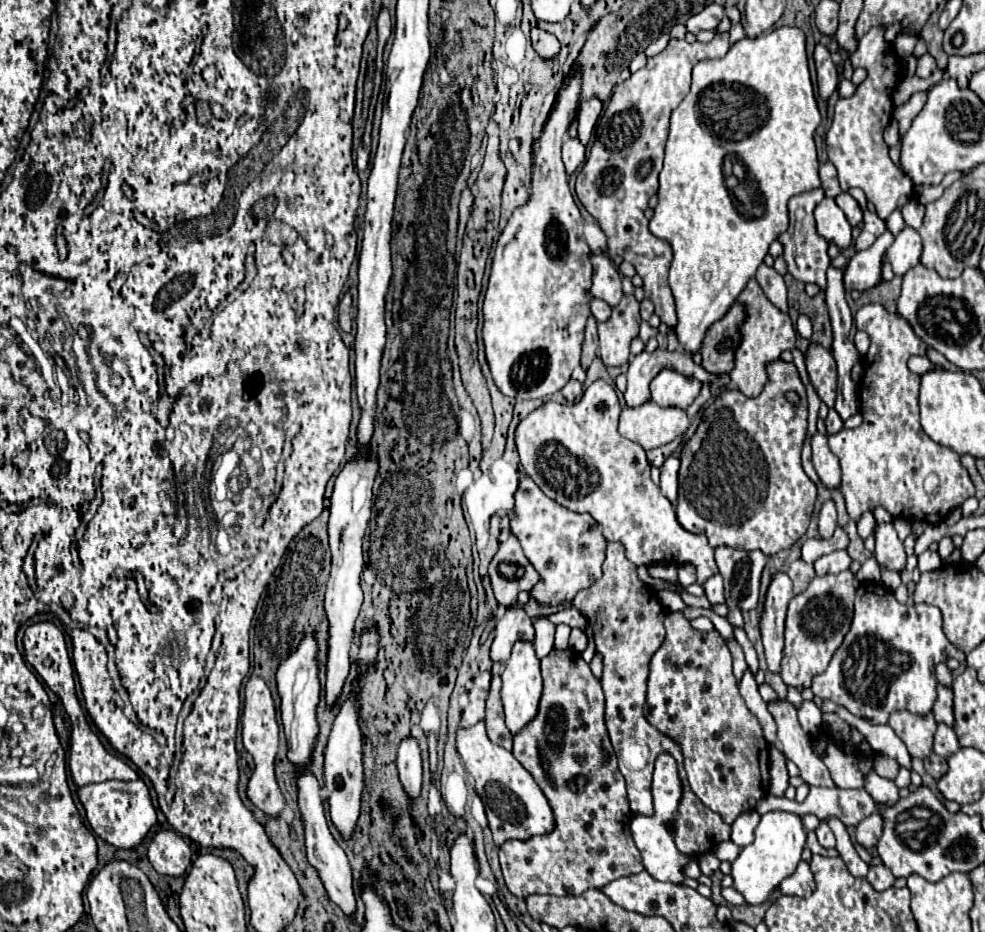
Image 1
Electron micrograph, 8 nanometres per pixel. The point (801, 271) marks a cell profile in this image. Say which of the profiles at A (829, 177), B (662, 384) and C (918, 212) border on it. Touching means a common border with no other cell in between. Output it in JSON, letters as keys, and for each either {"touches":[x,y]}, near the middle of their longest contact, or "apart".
{"A":{"touches":[823,191]},"B":"apart","C":"apart"}

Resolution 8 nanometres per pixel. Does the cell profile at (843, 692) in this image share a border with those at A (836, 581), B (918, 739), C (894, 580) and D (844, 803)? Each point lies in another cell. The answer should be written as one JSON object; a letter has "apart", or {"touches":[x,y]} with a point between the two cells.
{"A":{"touches":[843,639]},"B":{"touches":[909,712]},"C":{"touches":[886,587]},"D":"apart"}

